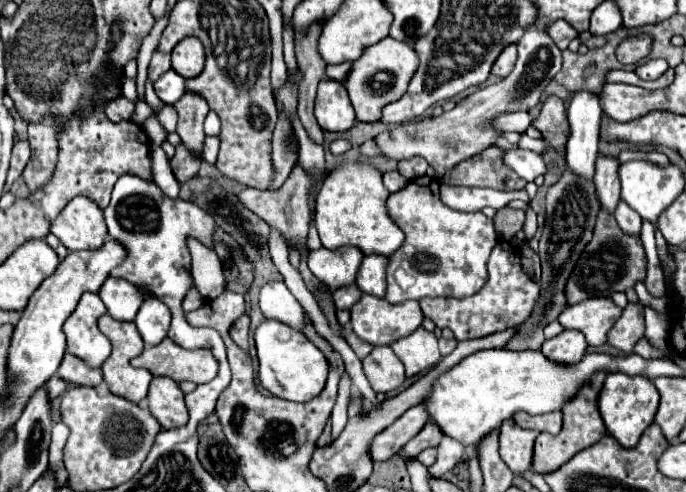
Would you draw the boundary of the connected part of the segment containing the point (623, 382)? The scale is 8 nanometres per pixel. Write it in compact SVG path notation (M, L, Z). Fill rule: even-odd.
M621 372L607 374L603 390L599 394L599 412L607 426L607 432L625 448L635 448L641 434L655 420L659 406L659 392L655 384L643 376L627 376Z

